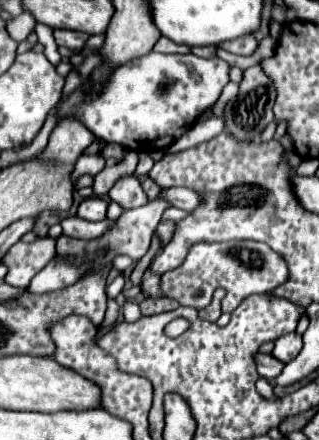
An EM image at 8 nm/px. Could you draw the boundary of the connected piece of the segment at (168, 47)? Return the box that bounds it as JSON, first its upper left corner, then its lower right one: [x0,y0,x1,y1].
[155,36,189,54]

